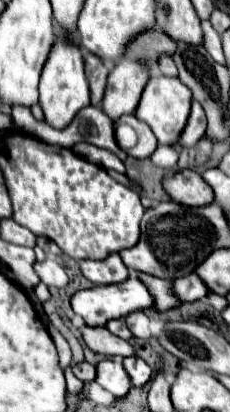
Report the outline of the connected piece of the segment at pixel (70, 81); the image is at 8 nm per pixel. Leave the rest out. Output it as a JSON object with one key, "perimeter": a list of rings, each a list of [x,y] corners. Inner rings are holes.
{"perimeter":[[[55,31],[55,43],[51,47],[51,55],[43,67],[41,83],[39,83],[39,103],[45,113],[45,121],[53,127],[61,129],[71,123],[79,109],[89,105],[89,85],[85,79],[85,63],[81,47],[67,47],[63,39],[59,39],[59,31]]]}

